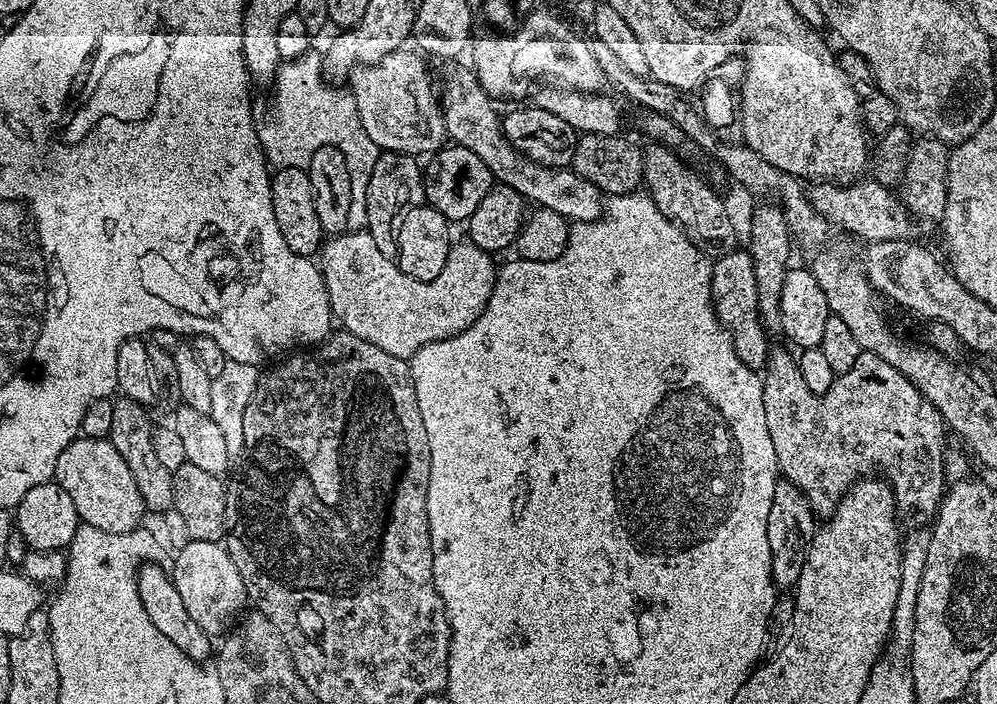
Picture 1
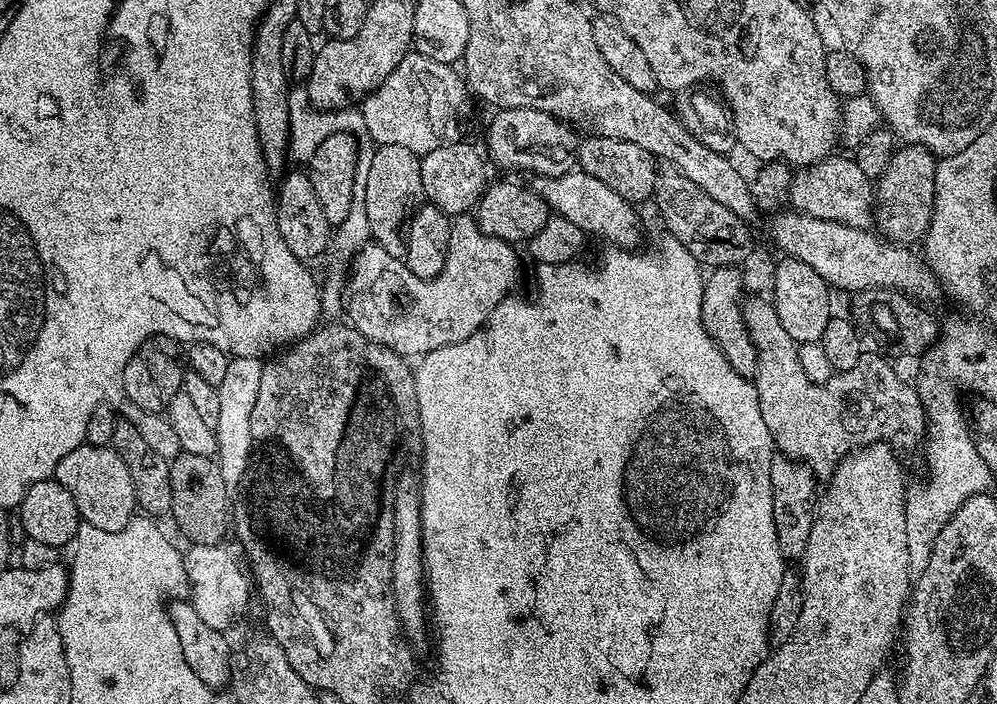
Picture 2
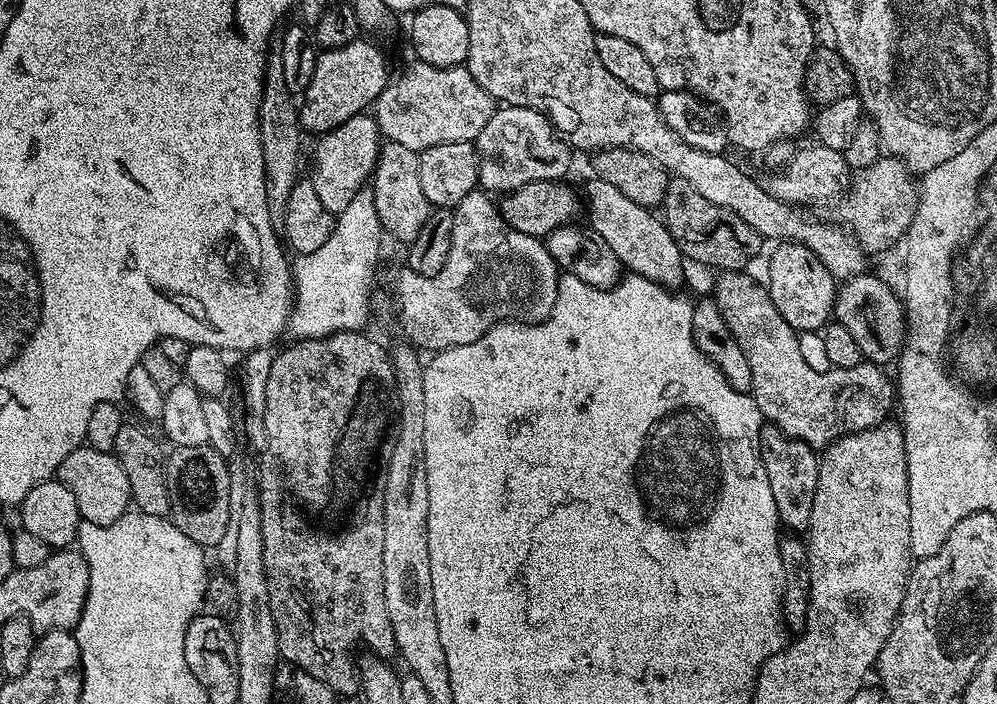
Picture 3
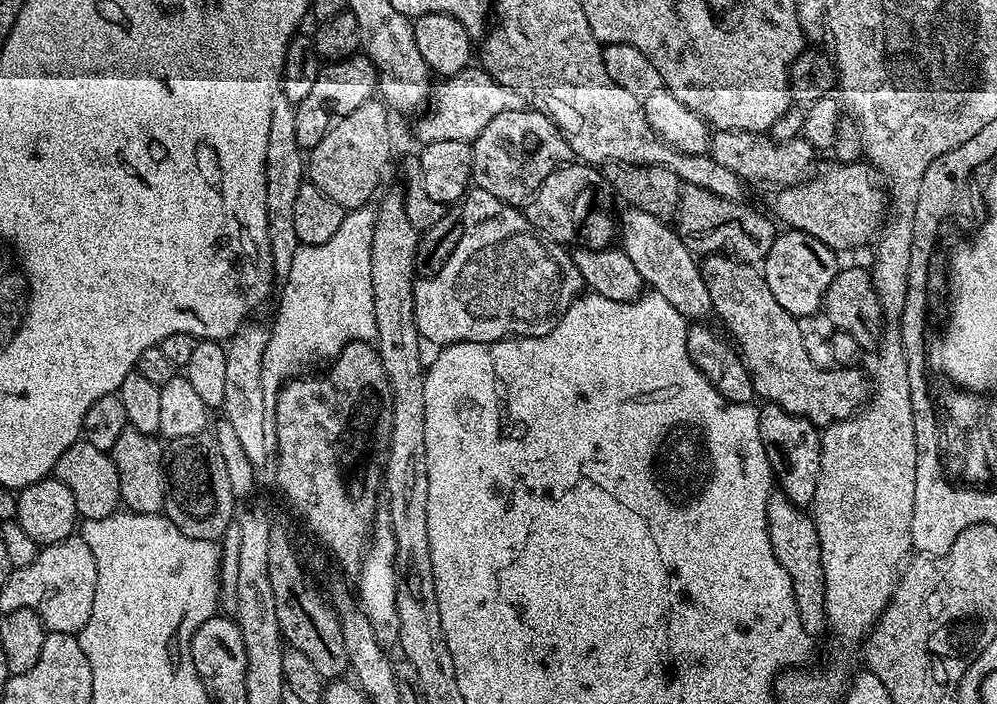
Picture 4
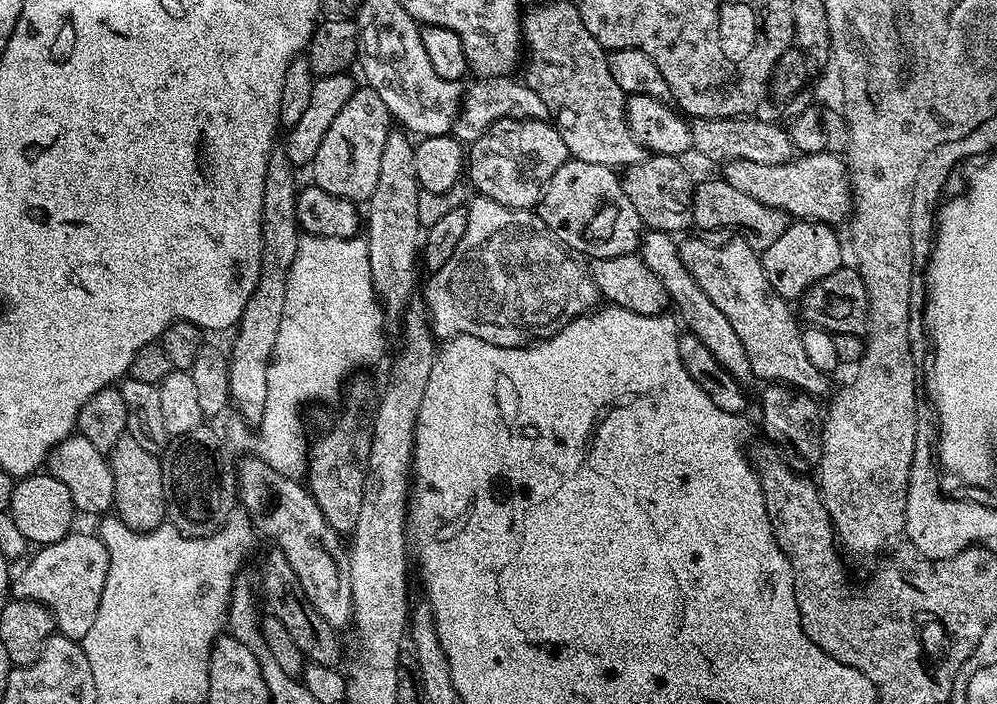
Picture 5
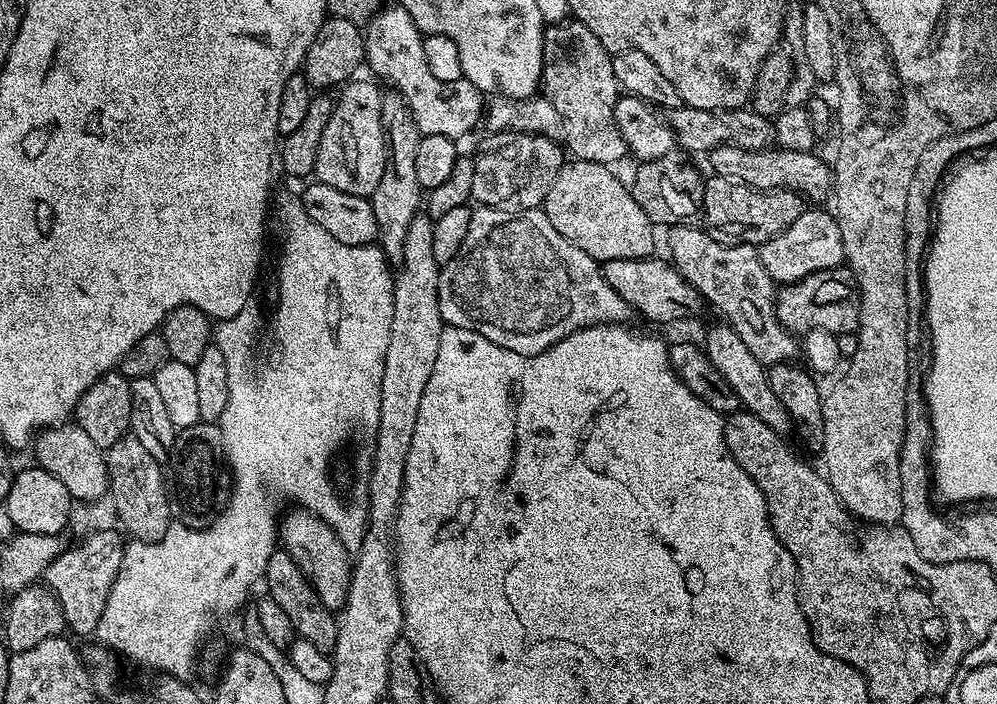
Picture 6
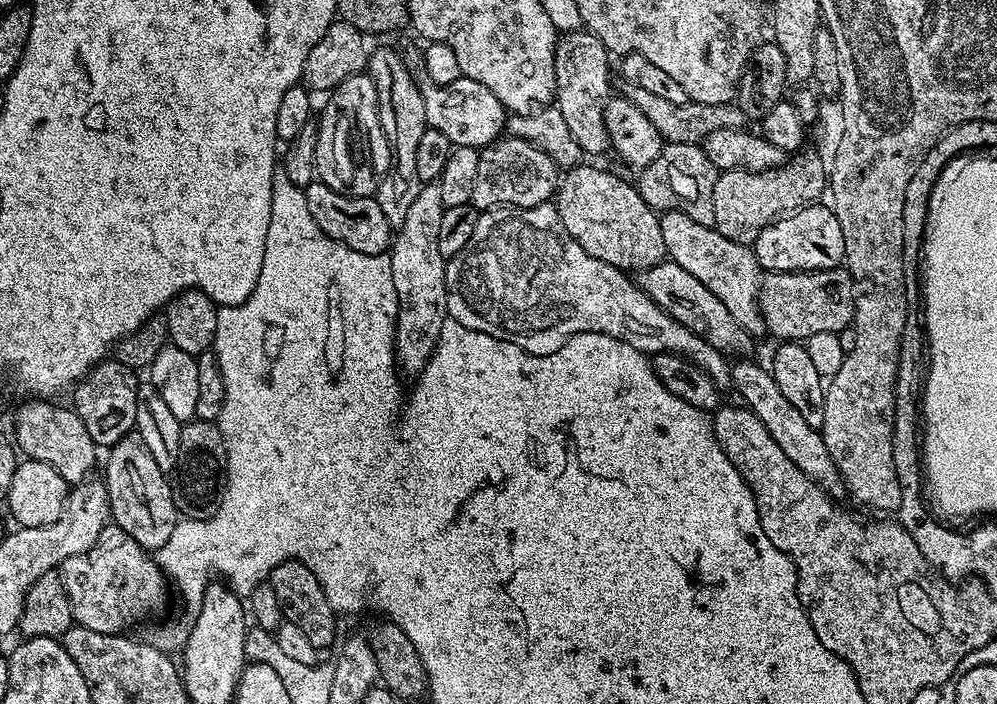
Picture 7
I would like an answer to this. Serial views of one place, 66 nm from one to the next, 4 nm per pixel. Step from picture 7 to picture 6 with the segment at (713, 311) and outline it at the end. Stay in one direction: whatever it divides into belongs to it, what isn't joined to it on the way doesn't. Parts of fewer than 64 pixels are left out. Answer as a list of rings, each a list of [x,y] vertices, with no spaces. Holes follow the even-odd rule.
[[[618,258],[617,260],[603,261],[604,280],[618,290],[618,294],[633,309],[636,308],[648,320],[653,320],[656,324],[668,324],[671,320],[684,320],[687,316],[692,316],[702,305],[700,291],[686,278],[667,259],[656,260],[627,260]]]

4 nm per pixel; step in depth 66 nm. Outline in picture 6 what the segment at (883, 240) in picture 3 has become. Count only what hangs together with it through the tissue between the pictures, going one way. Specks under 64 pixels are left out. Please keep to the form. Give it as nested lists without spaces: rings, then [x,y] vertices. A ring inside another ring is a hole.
[[[719,145],[707,153],[706,160],[712,163],[711,171],[727,180],[735,180],[738,184],[749,184],[751,188],[762,192],[773,190],[795,190],[801,197],[812,202],[824,202],[829,199],[834,188],[834,172],[824,160],[816,157],[815,151],[795,152],[779,146],[764,149],[740,149],[738,145]]]

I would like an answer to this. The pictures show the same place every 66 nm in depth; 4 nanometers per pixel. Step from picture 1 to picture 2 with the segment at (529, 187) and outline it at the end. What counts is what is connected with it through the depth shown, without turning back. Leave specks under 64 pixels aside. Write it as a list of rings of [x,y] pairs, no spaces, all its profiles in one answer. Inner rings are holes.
[[[573,170],[557,176],[537,176],[530,186],[548,203],[549,209],[555,215],[574,222],[589,237],[601,236],[609,240],[609,245],[625,250],[637,247],[640,240],[640,220],[629,201],[623,200],[606,182],[598,182],[598,178],[590,178],[590,174]]]

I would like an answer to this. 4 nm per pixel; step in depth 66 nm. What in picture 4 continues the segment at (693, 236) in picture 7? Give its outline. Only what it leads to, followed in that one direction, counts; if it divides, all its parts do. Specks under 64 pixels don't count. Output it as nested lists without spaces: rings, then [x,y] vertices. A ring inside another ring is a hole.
[[[708,254],[700,264],[700,273],[704,276],[706,290],[710,290],[710,302],[713,313],[728,327],[727,335],[734,341],[735,347],[744,358],[744,365],[752,376],[752,385],[756,396],[761,401],[776,404],[791,416],[801,416],[817,426],[827,426],[839,420],[849,420],[867,401],[870,395],[866,376],[860,373],[859,367],[825,370],[810,362],[810,354],[806,354],[804,332],[800,328],[801,321],[791,316],[770,294],[770,286],[766,286],[764,273],[759,267],[746,264],[727,254]]]

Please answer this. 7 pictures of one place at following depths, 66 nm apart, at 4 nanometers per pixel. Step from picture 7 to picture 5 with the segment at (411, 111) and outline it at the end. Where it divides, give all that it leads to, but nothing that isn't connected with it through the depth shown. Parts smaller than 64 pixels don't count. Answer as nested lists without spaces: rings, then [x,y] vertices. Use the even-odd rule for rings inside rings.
[[[389,131],[388,141],[382,150],[382,170],[378,170],[378,186],[374,186],[374,194],[366,202],[366,208],[368,208],[366,239],[372,289],[376,291],[376,296],[380,299],[380,307],[389,317],[399,317],[413,299],[412,291],[416,288],[416,264],[418,268],[418,255],[422,250],[422,225],[418,218],[418,198],[422,189],[414,174],[414,144],[407,138],[409,139],[403,131]]]

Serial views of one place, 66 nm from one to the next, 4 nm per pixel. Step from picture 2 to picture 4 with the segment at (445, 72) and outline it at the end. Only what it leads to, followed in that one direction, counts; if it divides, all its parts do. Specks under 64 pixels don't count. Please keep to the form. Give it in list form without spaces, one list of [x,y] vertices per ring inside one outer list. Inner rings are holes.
[[[469,66],[458,75],[441,79],[435,85],[430,97],[430,107],[419,117],[421,120],[416,124],[416,136],[421,145],[451,140],[471,142],[478,138],[478,134],[482,134],[482,130],[486,130],[491,120],[498,118],[498,114],[506,114],[522,107],[525,107],[525,102],[518,94],[514,94],[514,90],[502,86],[483,68]]]

